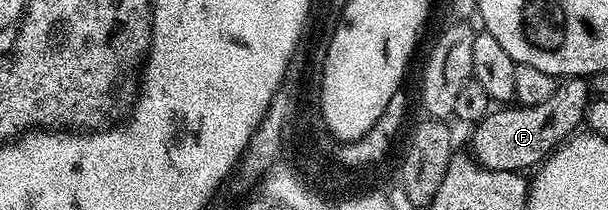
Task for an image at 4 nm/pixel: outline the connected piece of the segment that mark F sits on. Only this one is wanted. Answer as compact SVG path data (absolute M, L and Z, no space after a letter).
M584 77L566 78L551 92L543 104L534 106L522 106L520 104L510 105L508 108L494 109L483 121L476 123L473 130L473 150L472 157L476 158L483 168L492 170L512 170L514 172L528 171L528 166L532 168L540 167L541 163L570 136L578 133L579 127L585 122L585 111L588 110L591 101L591 91L588 81Z

